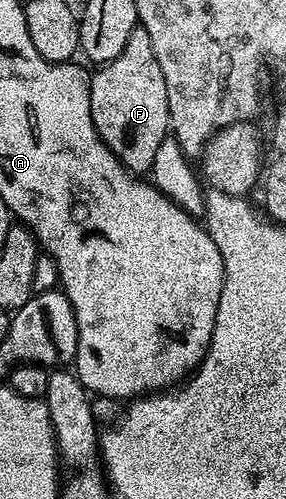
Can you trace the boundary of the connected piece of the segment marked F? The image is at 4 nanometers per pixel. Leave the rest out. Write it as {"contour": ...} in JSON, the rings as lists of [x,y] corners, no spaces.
{"contour":[[[141,26],[134,28],[124,50],[91,75],[90,105],[94,129],[127,172],[149,173],[152,158],[156,158],[156,149],[170,132],[170,111],[164,74],[160,71],[160,62],[156,62],[148,30]]]}

